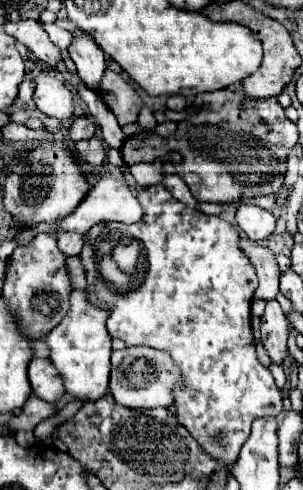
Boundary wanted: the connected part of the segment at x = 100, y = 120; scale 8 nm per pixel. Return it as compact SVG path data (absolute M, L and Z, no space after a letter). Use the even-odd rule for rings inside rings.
M61 64L57 70L59 70L61 76L77 90L79 98L87 104L91 116L93 116L95 122L101 126L101 134L103 134L105 142L107 142L111 148L121 148L121 144L125 142L125 134L123 134L121 126L117 124L115 114L105 106L105 102L99 98L99 94L93 92L93 90L89 90L83 82L79 82L77 76L71 76L71 74L67 72L67 68L65 68L65 64Z

